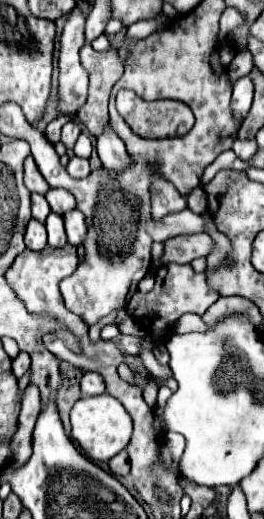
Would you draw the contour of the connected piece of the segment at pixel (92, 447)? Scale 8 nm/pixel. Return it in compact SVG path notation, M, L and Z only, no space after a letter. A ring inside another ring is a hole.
M85 372L81 378L81 392L87 398L79 398L71 410L71 436L83 448L87 458L95 462L109 462L119 454L131 440L133 424L129 414L123 410L121 402L105 392L105 382L97 372ZM105 392L105 394L103 394ZM101 394L101 396L97 396Z

